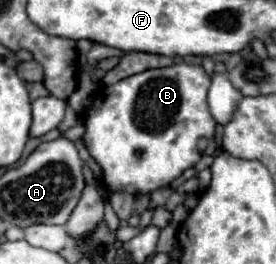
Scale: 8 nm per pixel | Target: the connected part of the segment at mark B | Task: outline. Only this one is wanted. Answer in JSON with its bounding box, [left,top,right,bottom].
[85,64,215,196]

